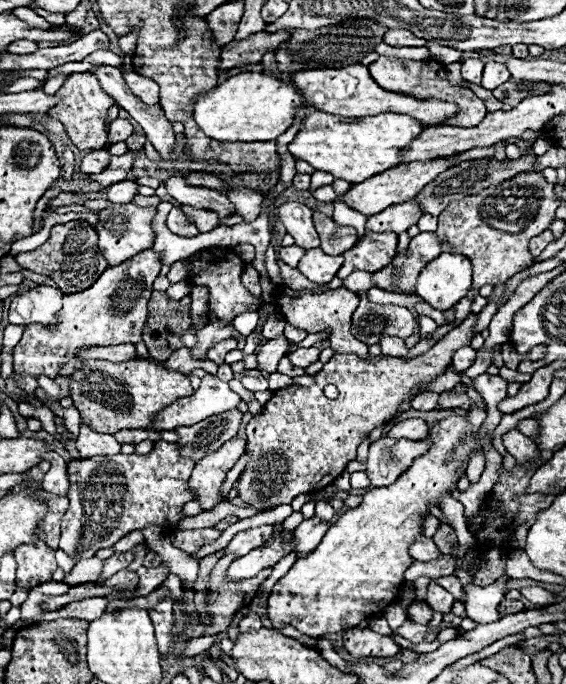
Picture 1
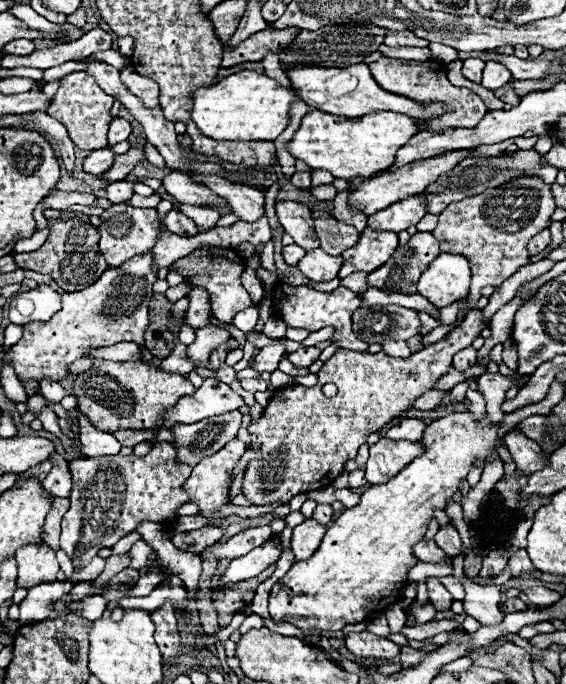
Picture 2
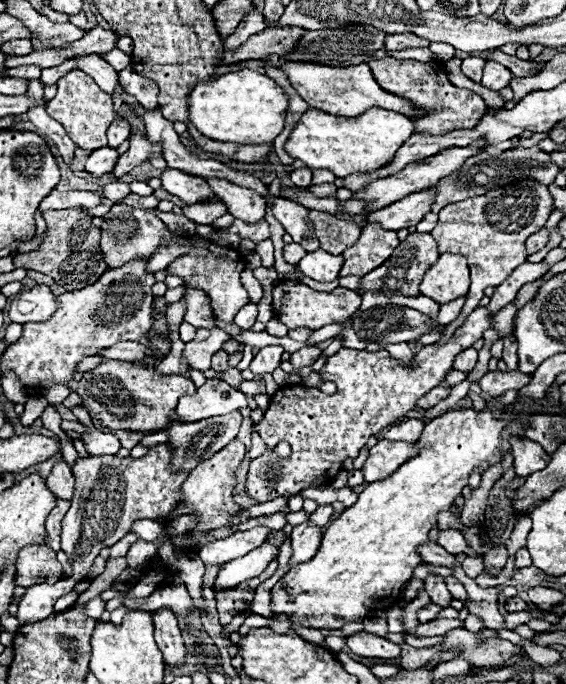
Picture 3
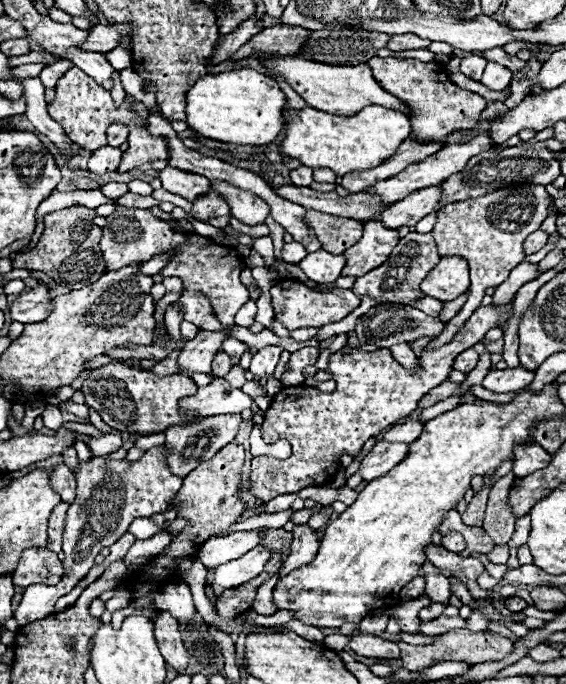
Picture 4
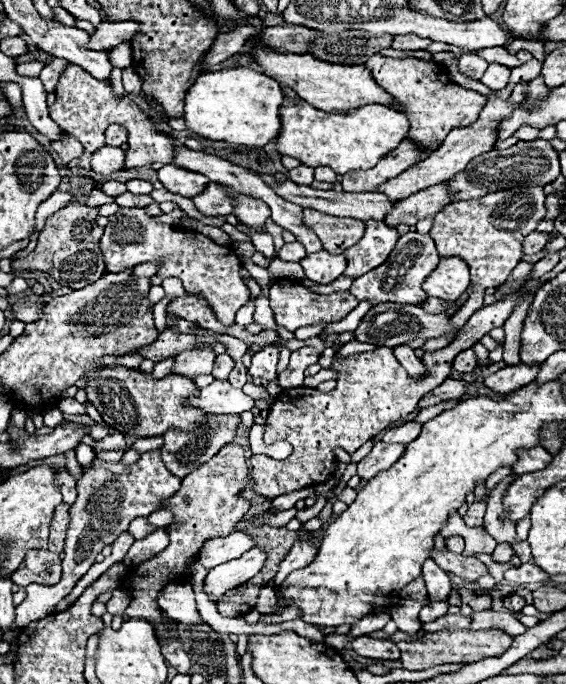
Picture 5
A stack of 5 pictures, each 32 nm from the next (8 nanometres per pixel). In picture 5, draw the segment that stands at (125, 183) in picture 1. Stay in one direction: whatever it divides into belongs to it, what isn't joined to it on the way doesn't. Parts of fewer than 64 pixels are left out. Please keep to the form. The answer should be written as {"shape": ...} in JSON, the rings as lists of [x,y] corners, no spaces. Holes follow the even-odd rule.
{"shape":[[[110,180],[110,182],[104,182],[102,184],[102,188],[100,188],[104,194],[108,194],[108,196],[120,196],[120,194],[124,194],[128,188],[126,188],[126,184],[122,184],[122,182],[114,182],[114,180]]]}

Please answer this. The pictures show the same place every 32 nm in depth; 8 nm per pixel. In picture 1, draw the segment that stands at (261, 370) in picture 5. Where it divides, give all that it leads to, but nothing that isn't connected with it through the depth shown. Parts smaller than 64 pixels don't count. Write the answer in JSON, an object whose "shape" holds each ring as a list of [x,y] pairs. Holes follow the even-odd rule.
{"shape":[[[276,336],[272,340],[268,340],[260,352],[258,352],[258,362],[260,362],[260,370],[262,372],[276,372],[278,362],[288,354],[288,340],[284,336]]]}

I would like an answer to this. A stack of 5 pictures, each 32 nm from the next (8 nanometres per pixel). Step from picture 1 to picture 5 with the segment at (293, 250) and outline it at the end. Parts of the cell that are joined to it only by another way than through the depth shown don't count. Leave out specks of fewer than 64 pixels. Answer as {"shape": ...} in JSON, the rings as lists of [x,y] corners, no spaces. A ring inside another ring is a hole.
{"shape":[[[300,242],[284,244],[280,250],[280,260],[284,260],[284,262],[300,262],[304,256],[306,256],[306,250]]]}

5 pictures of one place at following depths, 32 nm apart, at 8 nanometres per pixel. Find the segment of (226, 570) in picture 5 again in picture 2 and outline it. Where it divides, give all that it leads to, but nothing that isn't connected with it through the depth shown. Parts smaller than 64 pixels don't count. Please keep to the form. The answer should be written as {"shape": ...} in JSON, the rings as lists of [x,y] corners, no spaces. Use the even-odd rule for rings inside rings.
{"shape":[[[268,540],[262,546],[250,550],[246,556],[234,558],[230,562],[230,566],[226,568],[226,572],[222,576],[222,582],[224,584],[236,584],[236,582],[242,582],[242,580],[258,576],[262,570],[266,570],[268,566],[278,562],[282,550],[284,550],[282,542]]]}

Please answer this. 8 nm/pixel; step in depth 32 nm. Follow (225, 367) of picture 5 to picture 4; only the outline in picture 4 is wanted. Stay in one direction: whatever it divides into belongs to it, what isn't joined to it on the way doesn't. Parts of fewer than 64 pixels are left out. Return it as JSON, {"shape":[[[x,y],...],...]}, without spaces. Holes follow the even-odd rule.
{"shape":[[[218,352],[218,354],[214,356],[214,360],[212,360],[212,374],[218,376],[218,378],[222,378],[224,374],[230,372],[230,368],[232,368],[230,356],[228,356],[226,352]]]}

